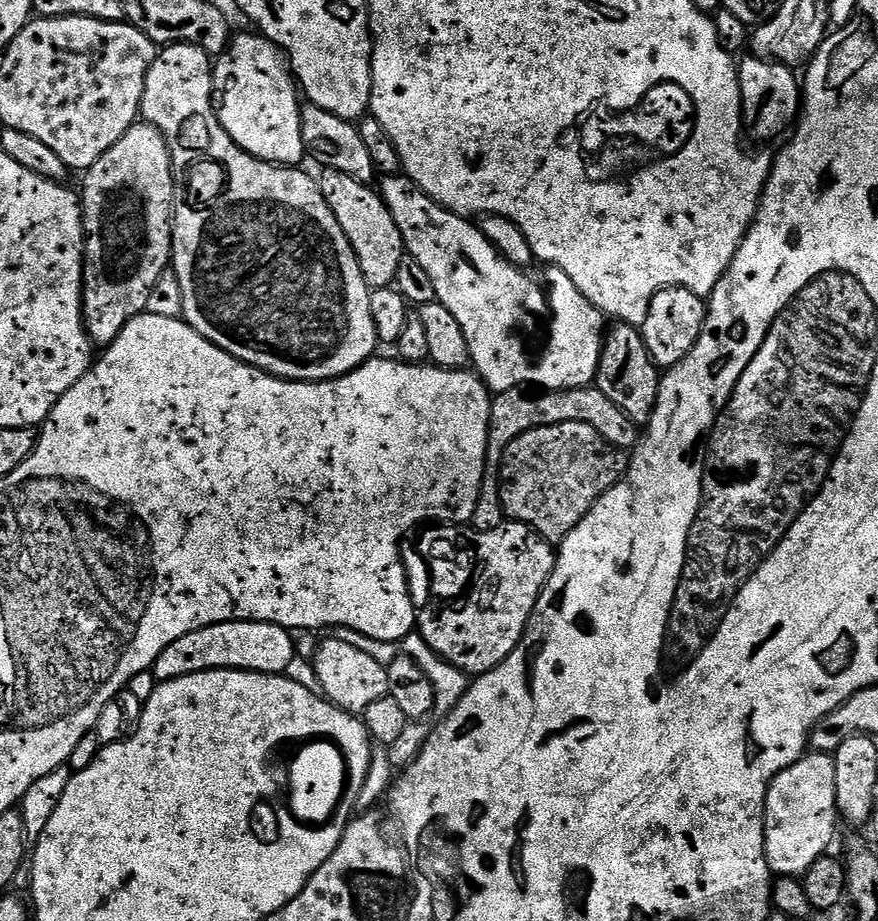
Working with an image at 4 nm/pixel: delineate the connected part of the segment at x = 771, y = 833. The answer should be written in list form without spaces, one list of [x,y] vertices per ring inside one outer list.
[[[829,753],[806,754],[791,767],[779,772],[771,781],[764,799],[764,857],[777,877],[803,877],[804,872],[810,870],[810,866],[814,866],[816,859],[831,849],[828,847],[836,836],[836,824],[838,825],[836,790],[833,755]]]

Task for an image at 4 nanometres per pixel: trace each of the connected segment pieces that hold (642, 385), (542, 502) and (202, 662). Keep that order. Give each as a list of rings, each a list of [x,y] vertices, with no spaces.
[[[615,323],[606,336],[603,354],[600,356],[599,370],[596,372],[595,387],[610,398],[637,425],[645,425],[651,419],[656,407],[657,392],[660,389],[661,373],[653,362],[648,347],[635,325]]]
[[[582,422],[543,424],[541,428],[531,428],[529,432],[515,436],[502,453],[504,465],[498,475],[505,517],[518,524],[527,524],[549,542],[563,540],[593,508],[598,497],[620,483],[626,472],[626,460],[619,455],[623,456],[598,434],[598,430],[594,430],[594,426]]]
[[[233,618],[226,624],[201,626],[194,632],[186,632],[182,638],[171,641],[168,647],[155,657],[156,680],[177,680],[179,676],[189,676],[192,672],[206,672],[214,668],[234,668],[250,672],[280,674],[292,660],[292,640],[289,629],[278,624],[261,622],[255,618]]]

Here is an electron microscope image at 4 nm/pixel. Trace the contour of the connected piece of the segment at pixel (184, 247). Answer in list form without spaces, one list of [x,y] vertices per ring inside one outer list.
[[[173,42],[157,55],[146,74],[146,86],[140,103],[140,116],[143,123],[151,124],[160,132],[171,134],[179,128],[189,128],[196,137],[188,136],[184,140],[184,164],[177,163],[174,168],[175,175],[185,180],[176,186],[176,207],[172,217],[172,258],[171,271],[176,271],[176,280],[180,283],[180,296],[184,299],[183,319],[187,327],[195,330],[200,336],[208,339],[221,352],[230,354],[233,360],[244,360],[249,366],[261,368],[269,376],[278,376],[289,382],[327,382],[344,376],[361,368],[367,360],[377,355],[378,341],[374,314],[370,312],[370,298],[372,289],[364,280],[362,270],[358,266],[358,258],[342,230],[338,226],[338,218],[330,210],[326,198],[320,193],[320,185],[304,172],[296,172],[292,166],[273,166],[263,160],[256,159],[249,152],[243,152],[235,142],[226,134],[216,117],[214,106],[214,93],[212,91],[213,61],[209,53],[199,48],[197,44],[181,44]]]

